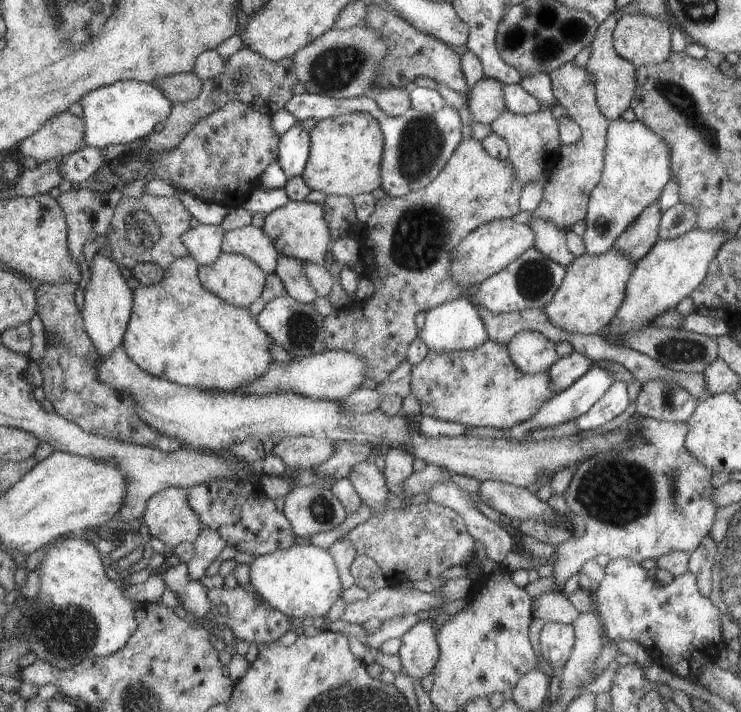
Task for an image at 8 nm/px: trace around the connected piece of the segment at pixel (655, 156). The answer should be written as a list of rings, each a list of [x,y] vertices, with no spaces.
[[[616,119],[611,121],[610,130],[607,131],[606,160],[602,180],[592,192],[585,218],[586,230],[583,241],[586,252],[591,255],[606,252],[616,243],[619,236],[635,222],[641,212],[659,198],[663,188],[667,186],[667,182],[672,177],[671,156],[669,144],[654,130],[642,124],[640,120],[627,122],[624,119]]]

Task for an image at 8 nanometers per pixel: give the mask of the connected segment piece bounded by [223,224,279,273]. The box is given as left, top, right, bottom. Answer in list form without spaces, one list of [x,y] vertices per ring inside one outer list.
[[[252,224],[231,230],[223,242],[225,253],[236,253],[255,261],[264,272],[275,272],[278,266],[278,249],[274,241]]]

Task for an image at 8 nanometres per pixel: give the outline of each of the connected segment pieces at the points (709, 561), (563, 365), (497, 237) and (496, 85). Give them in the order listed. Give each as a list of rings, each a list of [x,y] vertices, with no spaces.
[[[711,533],[699,544],[694,552],[691,552],[688,568],[692,574],[697,576],[699,588],[705,597],[711,591],[712,573],[717,551],[717,541],[712,540]]]
[[[572,351],[565,357],[559,359],[549,368],[548,374],[551,378],[552,390],[560,392],[572,386],[578,378],[584,376],[593,365],[593,360],[584,353]]]
[[[496,219],[472,231],[452,252],[452,278],[462,287],[472,287],[506,268],[512,261],[534,247],[534,232],[526,223]]]
[[[484,76],[476,81],[467,100],[474,123],[491,124],[507,109],[503,86],[503,83],[492,77]]]

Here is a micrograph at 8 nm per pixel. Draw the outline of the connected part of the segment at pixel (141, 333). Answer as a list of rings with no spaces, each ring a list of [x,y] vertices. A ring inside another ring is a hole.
[[[192,255],[176,259],[174,263],[170,263],[164,270],[164,276],[158,284],[142,285],[134,291],[134,312],[132,312],[131,320],[127,326],[127,332],[123,336],[123,342],[127,355],[131,357],[132,361],[146,372],[150,374],[164,378],[173,383],[186,385],[187,387],[202,387],[203,389],[214,389],[220,391],[234,391],[240,387],[246,387],[251,383],[254,383],[256,379],[260,379],[270,368],[272,362],[272,356],[270,356],[270,344],[272,344],[271,336],[258,324],[258,320],[254,320],[250,316],[250,312],[246,310],[246,307],[236,307],[231,305],[228,301],[221,299],[214,293],[211,293],[208,289],[204,288],[204,285],[199,279],[199,261],[197,261]]]

